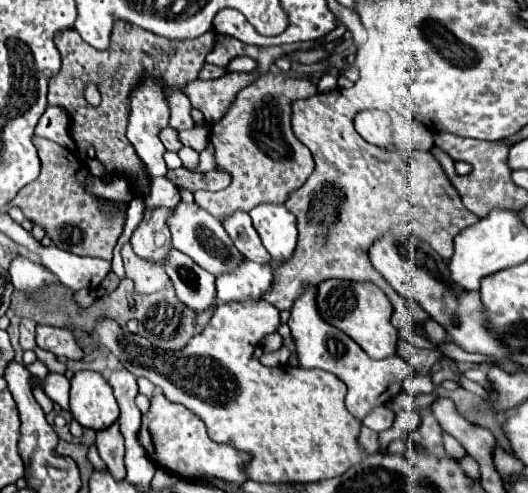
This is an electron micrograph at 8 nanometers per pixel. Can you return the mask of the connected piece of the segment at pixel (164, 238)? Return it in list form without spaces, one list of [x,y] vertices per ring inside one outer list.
[[[147,209],[143,213],[141,223],[135,227],[131,235],[131,247],[133,251],[149,261],[163,263],[165,257],[169,255],[169,245],[171,245],[171,235],[165,225],[165,219],[171,211],[169,209]]]

